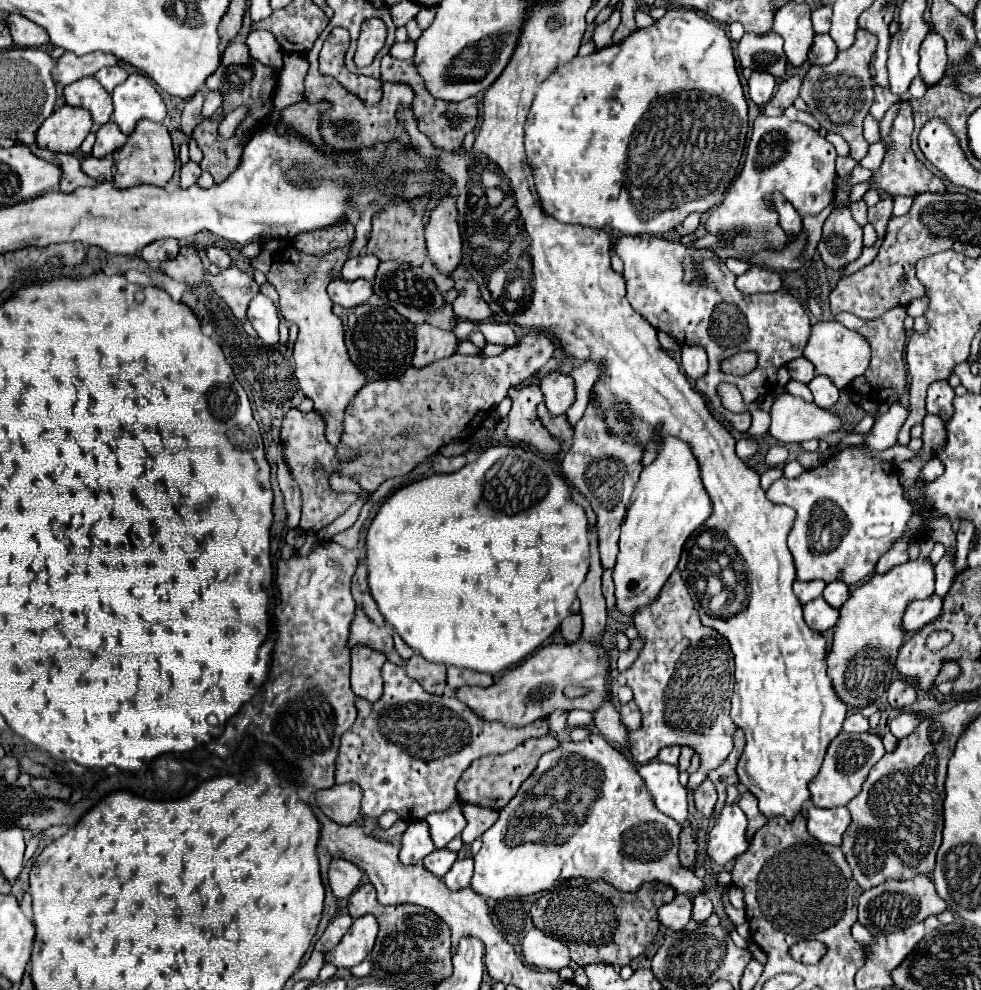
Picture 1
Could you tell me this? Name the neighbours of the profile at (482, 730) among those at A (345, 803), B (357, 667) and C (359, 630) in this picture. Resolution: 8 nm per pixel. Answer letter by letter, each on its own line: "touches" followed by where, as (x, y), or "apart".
A: touches (361, 793)
B: touches (382, 690)
C: touches (395, 663)

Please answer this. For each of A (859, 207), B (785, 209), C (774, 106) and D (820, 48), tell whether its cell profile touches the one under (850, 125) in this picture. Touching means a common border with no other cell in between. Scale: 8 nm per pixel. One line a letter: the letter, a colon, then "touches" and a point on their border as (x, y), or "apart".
A: apart
B: apart
C: touches (800, 86)
D: touches (827, 63)

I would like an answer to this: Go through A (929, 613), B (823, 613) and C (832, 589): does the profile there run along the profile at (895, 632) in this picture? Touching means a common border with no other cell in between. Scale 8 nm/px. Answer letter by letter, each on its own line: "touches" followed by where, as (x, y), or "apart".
A: touches (907, 607)
B: touches (838, 618)
C: touches (844, 602)

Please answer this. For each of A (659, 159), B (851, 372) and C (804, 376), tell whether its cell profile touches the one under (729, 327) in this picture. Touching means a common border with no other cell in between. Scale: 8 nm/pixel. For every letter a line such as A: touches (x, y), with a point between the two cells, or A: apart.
A: touches (643, 234)
B: touches (808, 338)
C: touches (794, 359)

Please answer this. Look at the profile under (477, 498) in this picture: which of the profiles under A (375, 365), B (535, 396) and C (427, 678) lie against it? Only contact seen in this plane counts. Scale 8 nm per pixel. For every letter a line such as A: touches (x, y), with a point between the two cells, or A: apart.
A: apart
B: touches (539, 454)
C: touches (431, 661)

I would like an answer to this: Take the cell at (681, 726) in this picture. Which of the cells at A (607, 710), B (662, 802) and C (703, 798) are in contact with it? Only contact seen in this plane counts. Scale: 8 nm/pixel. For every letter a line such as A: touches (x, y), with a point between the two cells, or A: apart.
A: touches (628, 738)
B: touches (646, 763)
C: touches (699, 785)

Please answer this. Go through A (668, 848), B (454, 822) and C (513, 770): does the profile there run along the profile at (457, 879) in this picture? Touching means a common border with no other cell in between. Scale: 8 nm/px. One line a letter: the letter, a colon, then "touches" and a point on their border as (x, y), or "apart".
A: touches (473, 871)
B: apart
C: apart

